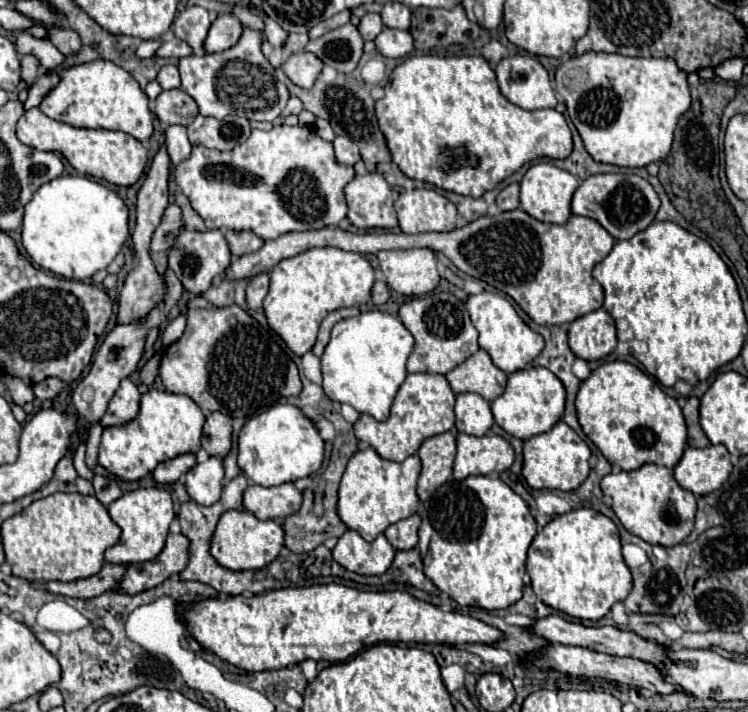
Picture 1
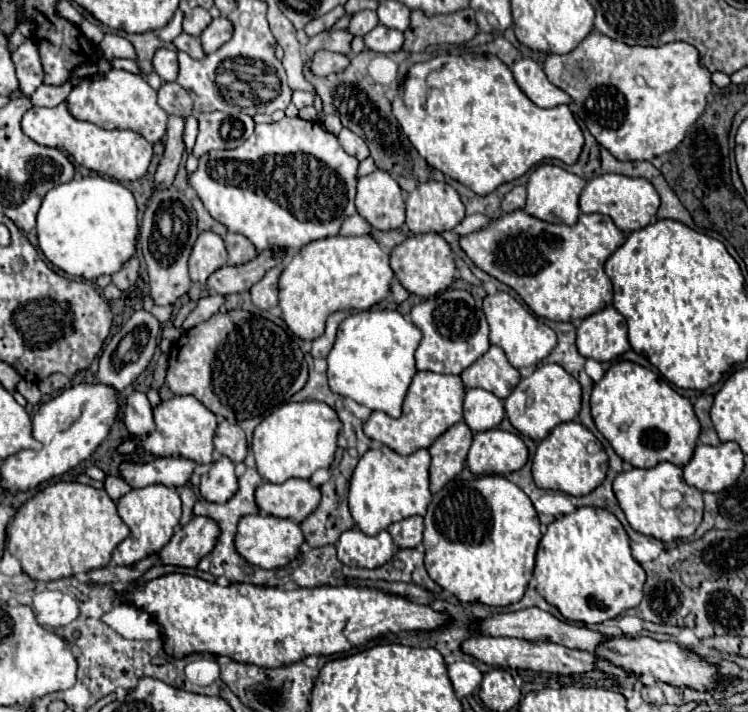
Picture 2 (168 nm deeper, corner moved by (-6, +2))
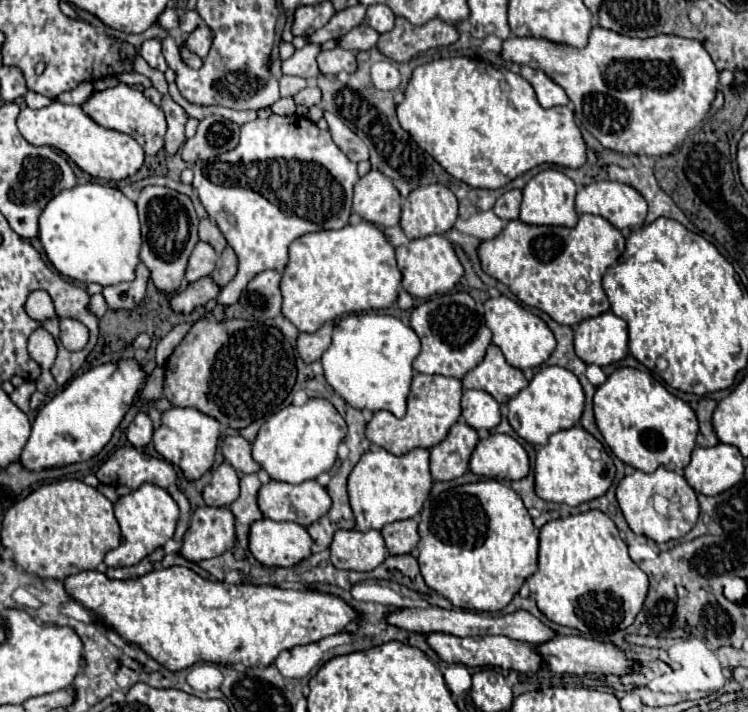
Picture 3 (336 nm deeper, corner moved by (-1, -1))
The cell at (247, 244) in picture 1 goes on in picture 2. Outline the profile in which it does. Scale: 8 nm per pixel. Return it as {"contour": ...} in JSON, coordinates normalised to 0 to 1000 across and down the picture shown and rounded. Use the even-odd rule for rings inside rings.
{"contour":[[[302,329],[299,334],[302,340],[302,351],[305,351],[305,371],[307,374],[318,374],[318,371],[329,371],[342,360],[342,348],[337,346],[334,337],[329,337],[321,329]]]}

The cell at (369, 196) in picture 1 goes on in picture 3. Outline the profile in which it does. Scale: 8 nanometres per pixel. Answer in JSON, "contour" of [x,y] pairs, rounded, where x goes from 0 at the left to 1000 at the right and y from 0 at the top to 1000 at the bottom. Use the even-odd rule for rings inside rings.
{"contour":[[[496,237],[475,260],[472,296],[483,308],[504,316],[507,322],[517,322],[533,316],[536,274],[523,257],[523,251]]]}

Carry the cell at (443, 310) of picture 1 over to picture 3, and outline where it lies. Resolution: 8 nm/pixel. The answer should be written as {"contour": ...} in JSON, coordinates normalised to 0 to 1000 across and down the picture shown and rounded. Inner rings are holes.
{"contour":[[[592,412],[549,434],[549,459],[563,476],[563,496],[552,507],[557,524],[584,524],[619,532],[643,504],[656,482],[656,465],[648,456],[646,442],[638,440],[635,423],[627,412]]]}

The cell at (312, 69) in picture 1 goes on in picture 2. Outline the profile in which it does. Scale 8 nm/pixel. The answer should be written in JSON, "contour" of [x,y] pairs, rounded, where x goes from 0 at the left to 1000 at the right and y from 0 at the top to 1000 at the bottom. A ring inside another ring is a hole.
{"contour":[[[425,70],[417,81],[417,101],[422,107],[439,107],[444,101],[457,101],[460,96],[465,96],[465,90],[468,90],[468,79],[463,79],[463,76]]]}

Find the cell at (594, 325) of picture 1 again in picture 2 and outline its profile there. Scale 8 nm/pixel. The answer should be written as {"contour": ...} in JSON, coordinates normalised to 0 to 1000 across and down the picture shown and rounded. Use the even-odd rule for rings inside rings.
{"contour":[[[813,430],[781,447],[773,458],[770,486],[781,503],[791,503],[799,508],[826,503],[829,497],[842,492],[834,444],[824,433]]]}

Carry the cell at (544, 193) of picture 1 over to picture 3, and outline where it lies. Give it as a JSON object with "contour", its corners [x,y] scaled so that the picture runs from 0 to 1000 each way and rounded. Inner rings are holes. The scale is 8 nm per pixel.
{"contour":[[[726,237],[699,265],[699,285],[697,285],[697,310],[707,316],[753,316],[769,319],[771,299],[769,299],[769,271],[771,260],[745,237]]]}

